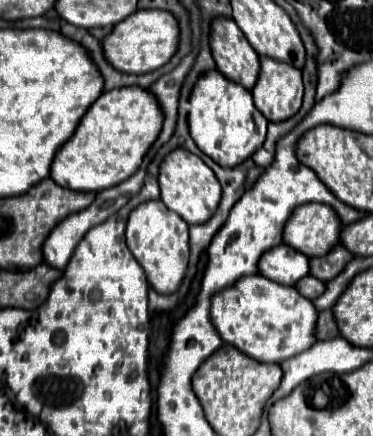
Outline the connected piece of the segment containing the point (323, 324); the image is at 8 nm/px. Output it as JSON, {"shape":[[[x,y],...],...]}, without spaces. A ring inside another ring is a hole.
{"shape":[[[329,309],[319,311],[319,315],[317,315],[317,339],[325,341],[325,339],[333,339],[337,335],[339,335],[339,331],[337,331],[333,313]]]}

